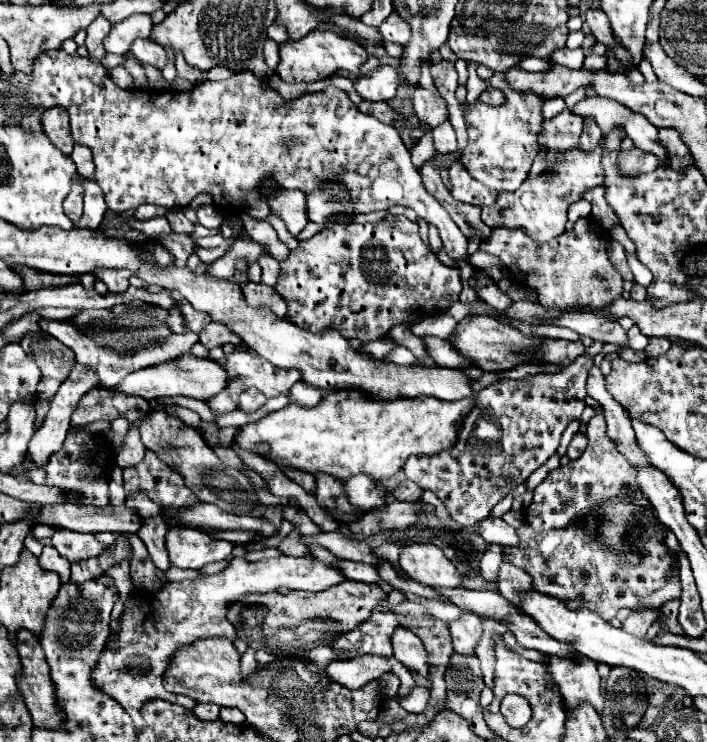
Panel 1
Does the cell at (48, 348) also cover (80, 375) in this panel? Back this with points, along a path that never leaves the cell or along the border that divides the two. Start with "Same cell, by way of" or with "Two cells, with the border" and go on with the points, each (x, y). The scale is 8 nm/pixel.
Two cells, with the border (50, 402), (69, 376), (69, 373), (71, 373), (71, 369), (77, 364)

